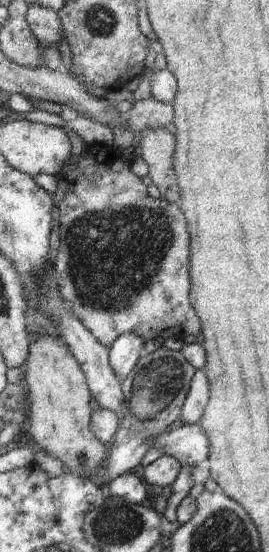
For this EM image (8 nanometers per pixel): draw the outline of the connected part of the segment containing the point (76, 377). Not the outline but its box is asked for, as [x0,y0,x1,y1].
[23,334,105,479]

